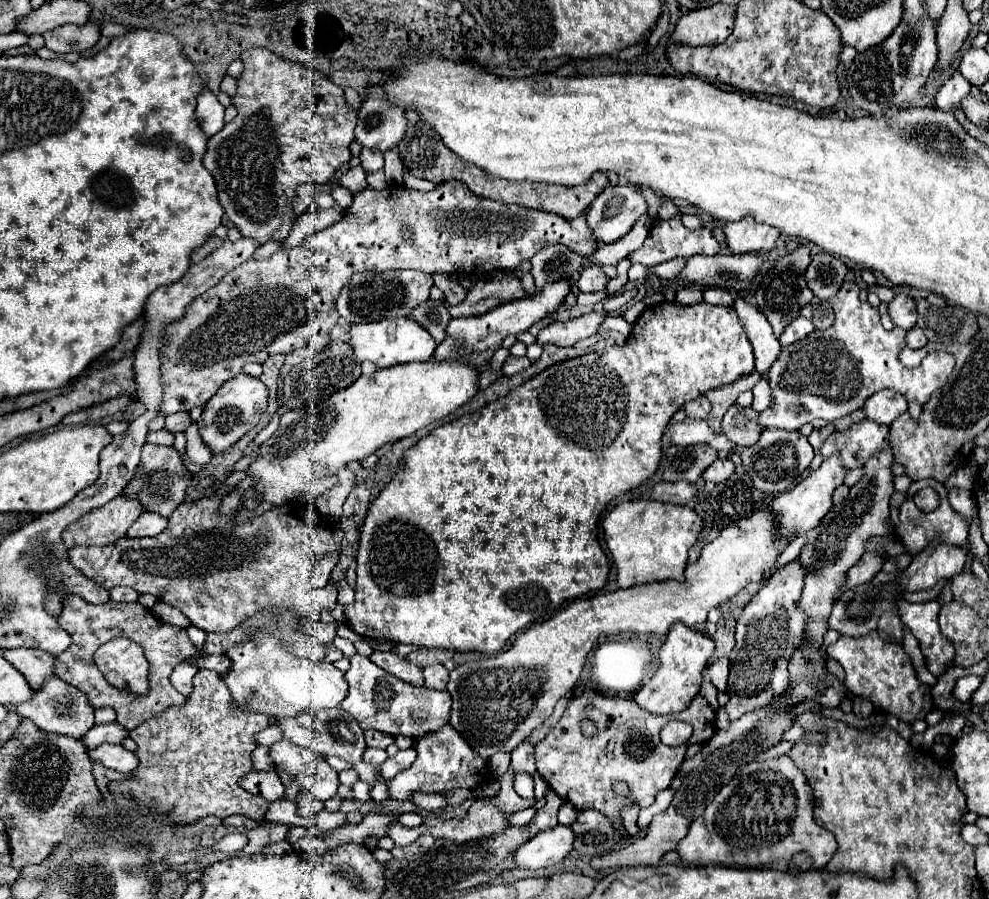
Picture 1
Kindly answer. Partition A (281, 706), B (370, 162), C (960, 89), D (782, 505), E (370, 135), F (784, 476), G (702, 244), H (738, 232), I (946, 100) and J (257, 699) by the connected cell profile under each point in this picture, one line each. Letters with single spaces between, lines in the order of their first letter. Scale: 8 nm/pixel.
A J
B
C I
D
E
F
G
H

